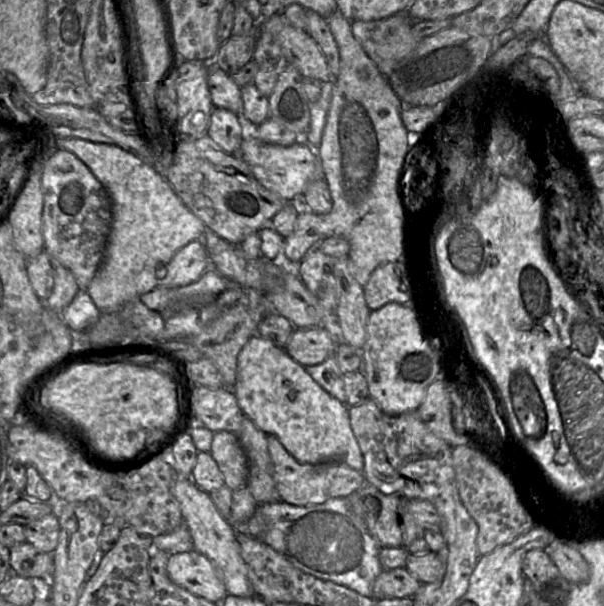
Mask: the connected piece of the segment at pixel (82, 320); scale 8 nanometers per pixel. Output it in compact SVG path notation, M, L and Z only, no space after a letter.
M79 290L73 301L62 311L61 317L72 332L85 332L94 325L101 311L87 290Z

